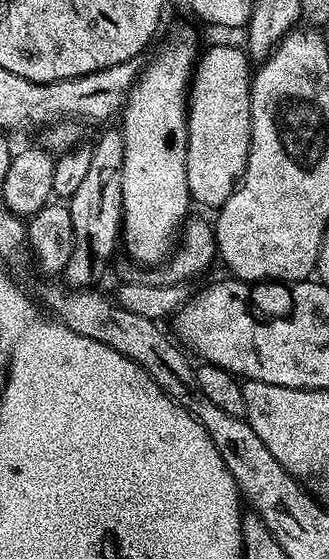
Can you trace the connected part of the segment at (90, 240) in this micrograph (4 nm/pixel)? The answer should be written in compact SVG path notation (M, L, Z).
M113 129L113 131L104 131L100 135L100 140L97 143L91 144L92 156L90 157L90 169L86 173L86 178L82 180L82 186L80 186L74 193L74 197L67 200L66 205L70 209L70 222L74 224L74 249L70 253L70 261L66 261L66 269L62 272L62 279L67 286L73 289L88 289L93 286L92 283L104 270L108 267L108 262L112 259L112 254L115 253L116 247L118 251L118 244L122 239L122 224L124 221L124 210L122 209L122 165L124 164L124 132L119 129Z

